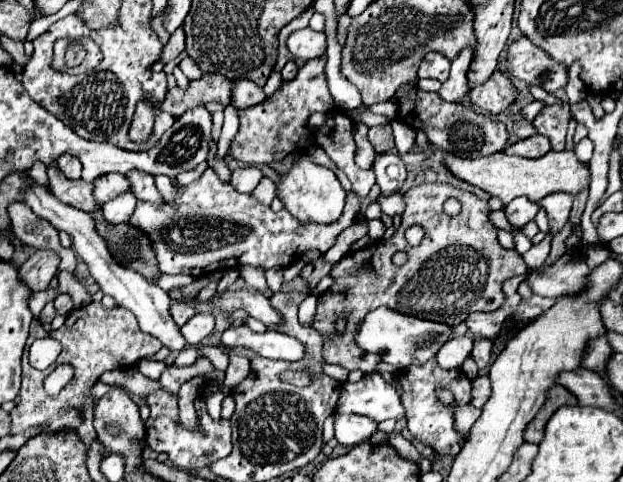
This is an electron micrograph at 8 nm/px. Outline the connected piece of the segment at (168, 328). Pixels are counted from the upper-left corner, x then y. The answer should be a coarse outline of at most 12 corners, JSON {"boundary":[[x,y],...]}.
{"boundary":[[29,180],[23,202],[73,240],[103,294],[169,350],[187,340],[165,290],[121,268],[93,218]]}

